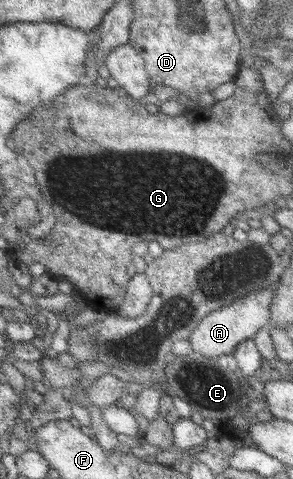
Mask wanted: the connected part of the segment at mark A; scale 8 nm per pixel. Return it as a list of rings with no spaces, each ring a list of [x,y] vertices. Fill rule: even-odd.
[[[261,289],[255,291],[231,304],[227,304],[217,310],[209,312],[207,316],[200,319],[200,323],[193,329],[189,336],[191,351],[216,361],[223,355],[231,355],[235,348],[244,341],[252,340],[260,328],[270,322],[270,306],[275,289]]]

